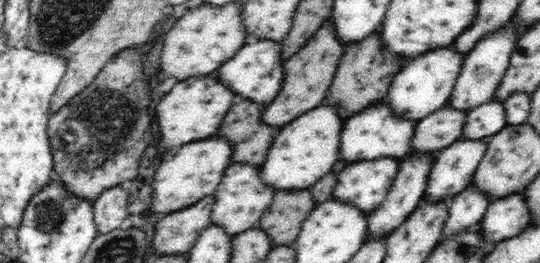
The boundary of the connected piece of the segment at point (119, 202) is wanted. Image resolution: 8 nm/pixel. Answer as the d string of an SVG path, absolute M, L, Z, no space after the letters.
M124 184L105 189L94 200L93 207L94 222L99 234L119 229L128 216L128 192L124 190Z

